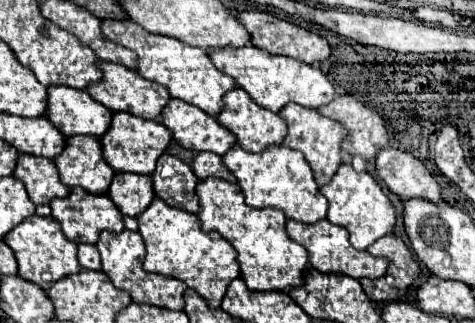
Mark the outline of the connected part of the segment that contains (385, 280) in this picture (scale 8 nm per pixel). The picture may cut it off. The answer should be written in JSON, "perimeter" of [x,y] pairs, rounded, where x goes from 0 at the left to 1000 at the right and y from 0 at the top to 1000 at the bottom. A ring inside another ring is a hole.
{"perimeter":[[[817,724],[775,762],[775,780],[783,793],[808,793],[817,805],[817,836],[792,867],[758,861],[771,916],[787,935],[838,929],[842,916],[851,916],[851,904],[872,879],[884,848],[880,811],[859,762],[829,724]]]}

